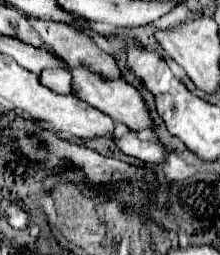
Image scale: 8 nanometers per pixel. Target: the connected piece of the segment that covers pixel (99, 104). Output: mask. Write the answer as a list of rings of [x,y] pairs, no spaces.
[[[70,68],[72,70],[72,86],[74,86],[74,94],[78,98],[82,98],[84,102],[88,102],[90,106],[102,110],[104,114],[108,114],[112,120],[128,126],[130,130],[134,132],[140,132],[144,128],[148,130],[154,130],[156,128],[156,122],[152,120],[150,116],[150,110],[146,106],[146,100],[142,98],[142,94],[132,86],[132,84],[126,84],[122,80],[104,80],[102,76],[86,70],[86,68]]]

